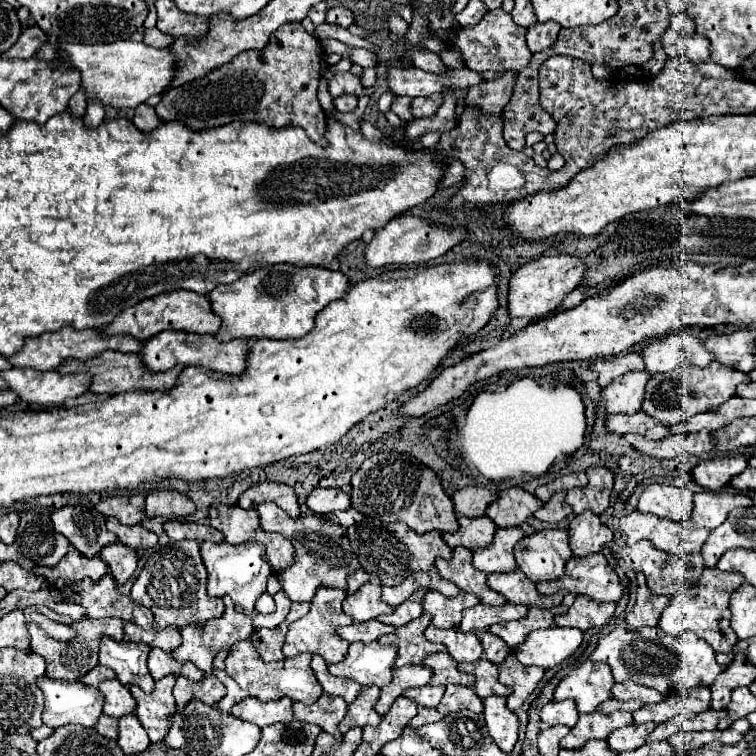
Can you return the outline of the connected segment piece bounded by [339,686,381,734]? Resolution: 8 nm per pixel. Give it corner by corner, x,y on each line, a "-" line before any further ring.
375,686
361,688
355,702
349,704
349,710
339,724
339,730
345,734
353,726
367,726
367,724
377,726
381,722
381,716
373,708
377,698
379,698
379,688
375,688

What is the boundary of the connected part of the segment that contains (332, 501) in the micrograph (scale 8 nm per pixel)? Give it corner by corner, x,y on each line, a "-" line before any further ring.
313,488
307,498
307,506
311,512
325,516
337,510
349,510
351,498
337,488

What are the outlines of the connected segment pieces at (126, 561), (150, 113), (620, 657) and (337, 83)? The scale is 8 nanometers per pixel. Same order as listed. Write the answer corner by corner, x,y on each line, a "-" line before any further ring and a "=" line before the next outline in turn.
115,542
99,552
99,558
109,566
109,574
117,580
117,584
123,584
131,578
131,574
137,568
137,552
123,546
121,542
=
139,104
139,106
135,108
133,124
135,124
141,132
149,134
149,132
155,130
161,122
159,122
159,118
157,118
157,114
155,114
153,108
149,108
149,106
145,106
145,104
=
617,626
607,636
599,638
597,648
591,654
593,662
605,662
611,666
611,674
615,682
633,680
641,686
655,688
659,694
679,696
697,686
711,686
719,676
719,664
715,662
715,652
707,642
691,632
683,632
679,636
667,636
659,632
659,628
643,626
635,632
=
343,72
343,74
337,74
333,76
333,80
329,80
329,94
333,98
339,98
339,96
345,96
345,94
353,94
357,98
361,96
371,96
373,88
365,88
357,76
353,76
351,72

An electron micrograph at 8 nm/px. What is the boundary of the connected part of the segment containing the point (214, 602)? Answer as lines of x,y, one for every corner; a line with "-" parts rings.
181,540
171,542
167,546
155,546
137,580
133,582
131,600
153,610
157,628
183,628
187,624
201,624
223,614
223,600
207,594
207,570
201,562
199,544
195,540

